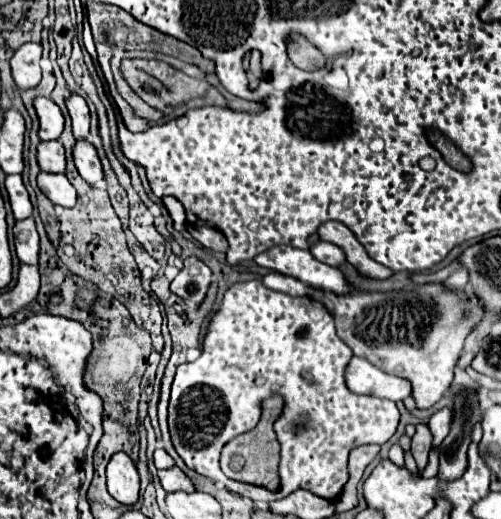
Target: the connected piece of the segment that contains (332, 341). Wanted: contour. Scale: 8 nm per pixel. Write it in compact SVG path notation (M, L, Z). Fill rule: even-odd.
M260 280L240 282L226 290L222 308L214 314L198 360L180 364L172 384L172 398L168 408L168 426L172 444L188 468L198 474L222 482L228 490L252 498L254 502L280 500L298 488L310 490L316 496L334 500L348 480L344 460L348 452L362 444L384 444L398 426L400 412L394 402L376 396L358 396L346 386L346 366L352 350L338 338L334 320L324 304L310 298L290 298L288 294L266 288ZM282 396L284 410L274 422L274 432L280 442L280 488L270 492L256 484L242 484L226 478L220 470L220 450L232 438L252 430L258 424L262 400Z

